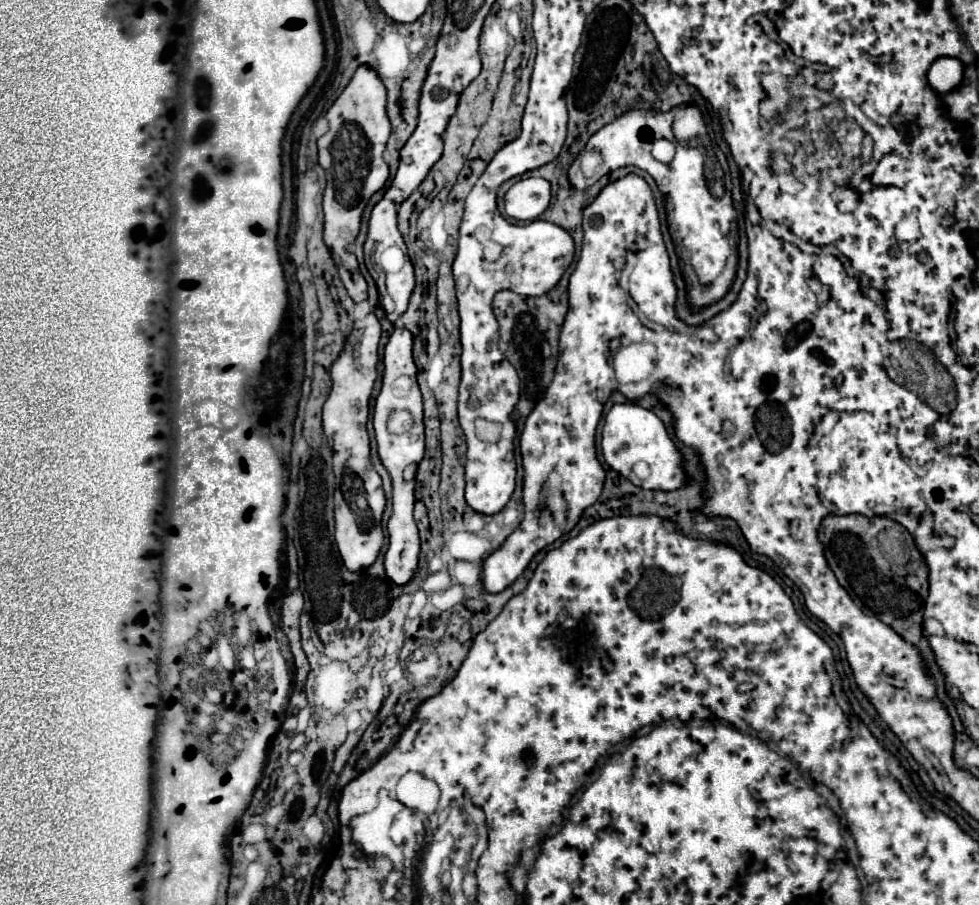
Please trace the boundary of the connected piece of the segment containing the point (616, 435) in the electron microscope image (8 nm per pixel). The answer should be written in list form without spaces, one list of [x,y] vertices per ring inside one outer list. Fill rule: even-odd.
[[[625,402],[625,404],[615,404],[607,416],[605,416],[605,424],[603,424],[603,456],[605,462],[617,470],[619,474],[623,474],[625,478],[629,478],[635,486],[641,486],[645,490],[679,490],[687,484],[687,476],[683,472],[683,456],[677,450],[677,446],[673,444],[673,440],[669,438],[663,422],[657,418],[657,414],[653,414],[647,408],[641,408],[635,402]],[[637,462],[645,462],[649,466],[649,478],[647,480],[639,480],[633,472],[633,464]]]

